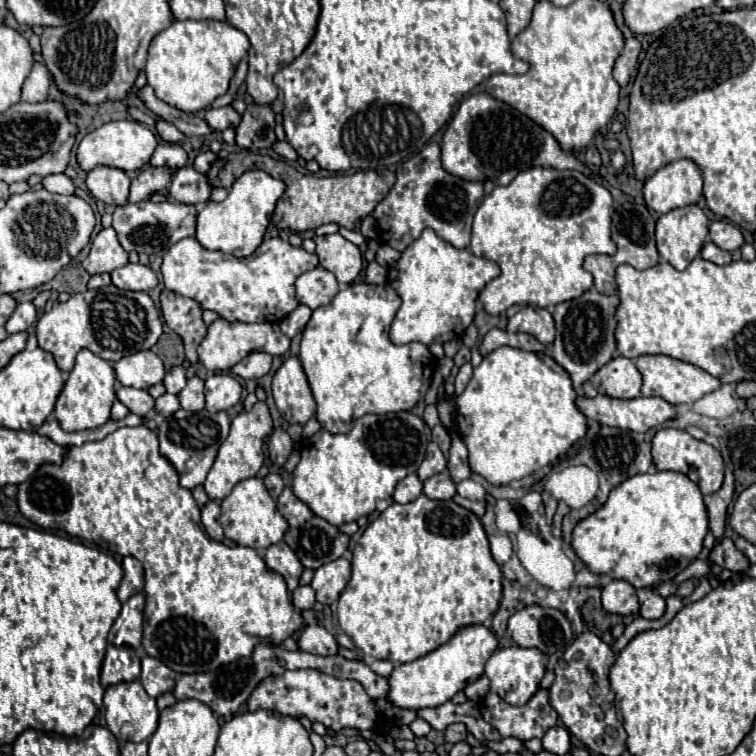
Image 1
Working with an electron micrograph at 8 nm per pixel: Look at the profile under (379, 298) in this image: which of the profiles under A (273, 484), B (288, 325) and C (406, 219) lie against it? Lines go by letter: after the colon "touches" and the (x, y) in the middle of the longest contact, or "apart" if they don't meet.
A: apart
B: touches (307, 321)
C: apart

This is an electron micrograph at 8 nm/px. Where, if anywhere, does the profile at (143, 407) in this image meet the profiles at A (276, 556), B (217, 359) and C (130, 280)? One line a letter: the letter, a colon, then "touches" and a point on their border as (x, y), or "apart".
A: apart
B: apart
C: apart

